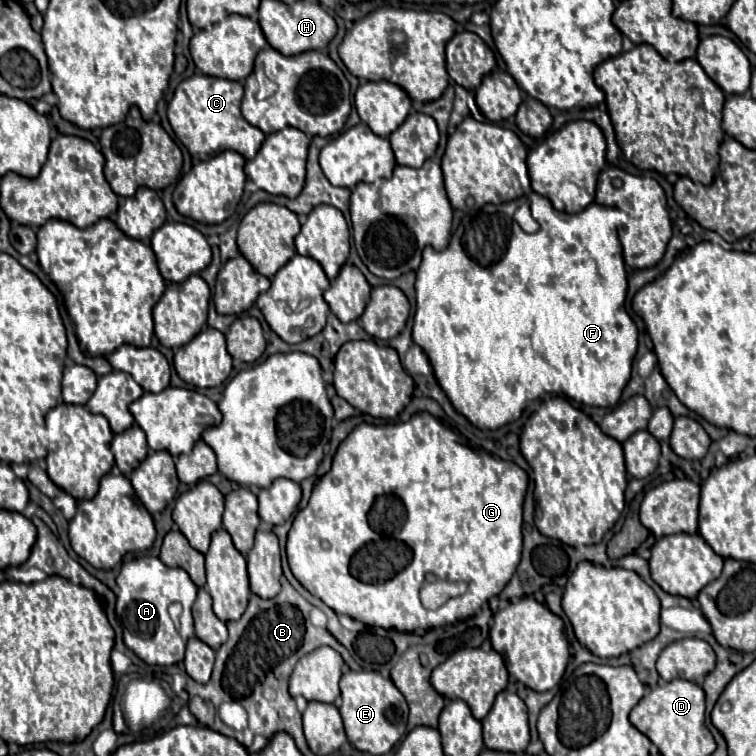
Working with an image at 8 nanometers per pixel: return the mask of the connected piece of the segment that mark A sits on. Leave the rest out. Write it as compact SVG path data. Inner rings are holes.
M144 556L124 562L116 578L116 584L120 588L116 600L116 614L122 624L126 648L130 648L140 660L144 660L150 666L178 664L184 658L188 638L195 635L192 606L198 588L190 580L190 576L182 568L164 566L160 558ZM173 603L180 603L182 607L179 629L169 614L169 607Z

